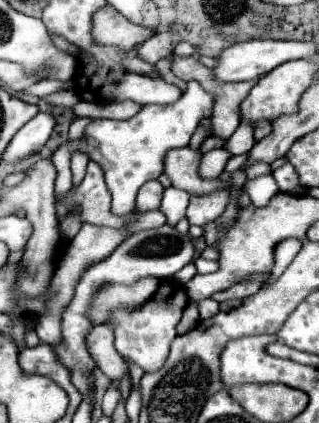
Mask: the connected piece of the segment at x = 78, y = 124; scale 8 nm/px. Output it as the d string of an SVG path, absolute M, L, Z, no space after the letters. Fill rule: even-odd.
M75 118L69 128L69 140L79 139L83 136L86 126L92 120L89 118Z

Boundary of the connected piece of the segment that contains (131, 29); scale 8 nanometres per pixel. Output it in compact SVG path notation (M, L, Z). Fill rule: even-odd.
M106 6L100 12L96 12L92 34L98 44L114 44L122 50L128 50L134 44L142 44L154 36L152 30L126 22L126 18L112 6Z

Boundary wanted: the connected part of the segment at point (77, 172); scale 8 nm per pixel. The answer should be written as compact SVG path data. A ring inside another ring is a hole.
M72 152L72 184L78 186L86 174L86 164L88 164L86 152Z

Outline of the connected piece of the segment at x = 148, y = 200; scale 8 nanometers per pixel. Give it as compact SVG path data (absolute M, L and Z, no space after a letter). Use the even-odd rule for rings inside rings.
M158 180L146 182L138 192L138 200L136 200L138 212L150 212L150 210L160 208L162 192L164 192L164 188L162 188L162 184Z

